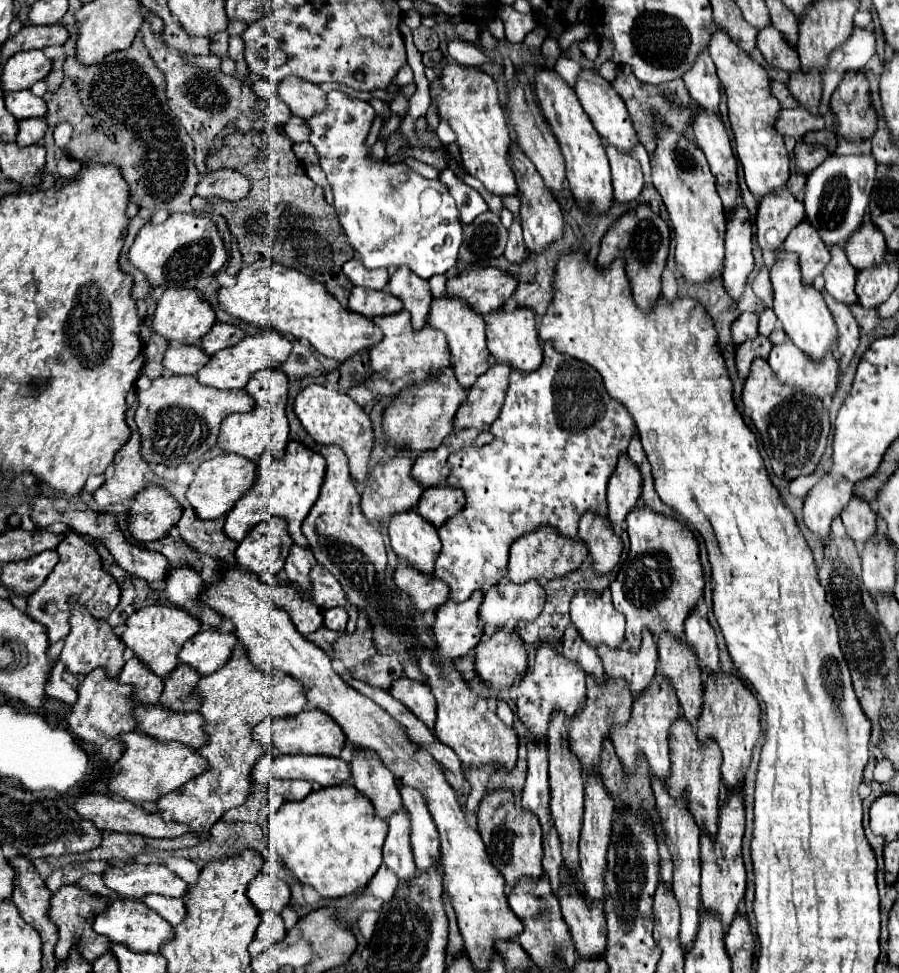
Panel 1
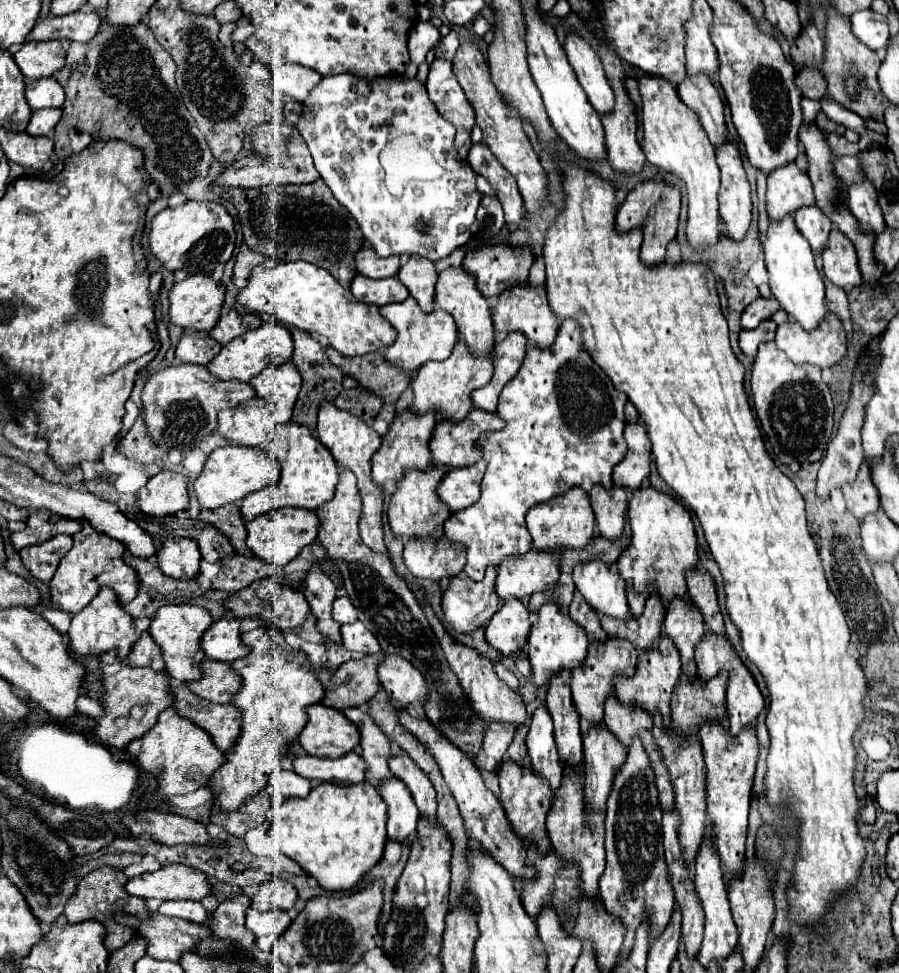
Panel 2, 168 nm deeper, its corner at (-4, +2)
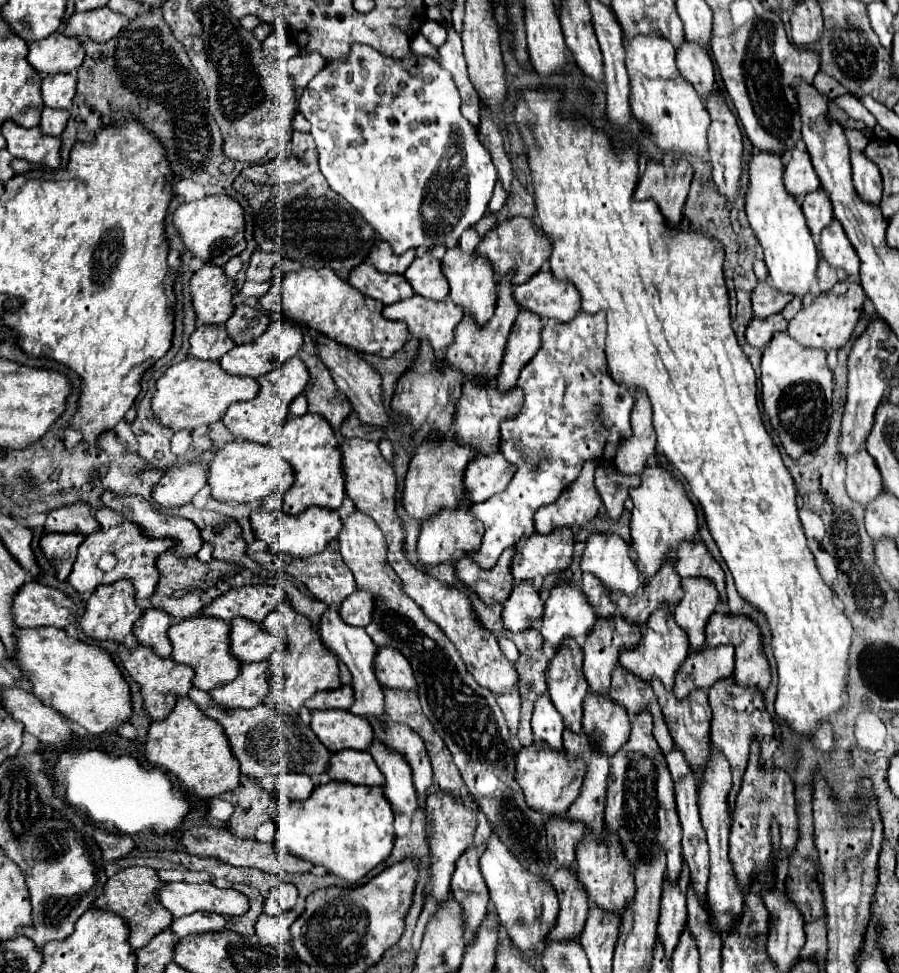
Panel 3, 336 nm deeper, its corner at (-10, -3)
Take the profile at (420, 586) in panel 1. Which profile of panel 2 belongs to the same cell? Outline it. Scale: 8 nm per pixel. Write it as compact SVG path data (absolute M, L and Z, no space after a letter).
M444 537L440 543L412 543L410 539L404 545L404 561L414 577L442 581L464 569L464 547L456 547Z

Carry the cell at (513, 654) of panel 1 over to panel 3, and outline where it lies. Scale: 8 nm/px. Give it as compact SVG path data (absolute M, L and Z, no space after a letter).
M516 584L510 598L504 604L502 612L502 624L504 630L518 634L536 624L536 620L542 618L544 604L538 596L538 592L530 584Z

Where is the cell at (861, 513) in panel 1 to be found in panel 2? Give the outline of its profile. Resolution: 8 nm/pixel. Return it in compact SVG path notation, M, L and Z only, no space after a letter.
M862 463L860 465L860 471L858 471L858 477L844 485L844 499L846 499L846 505L848 509L858 517L858 519L864 519L864 515L872 513L872 511L878 511L880 507L880 501L878 501L878 491L872 483L872 477L870 477L870 467L868 463Z

